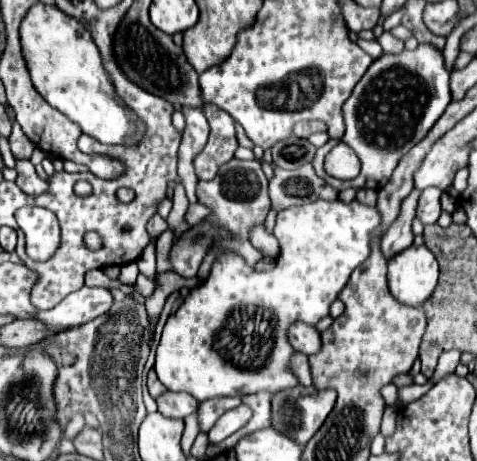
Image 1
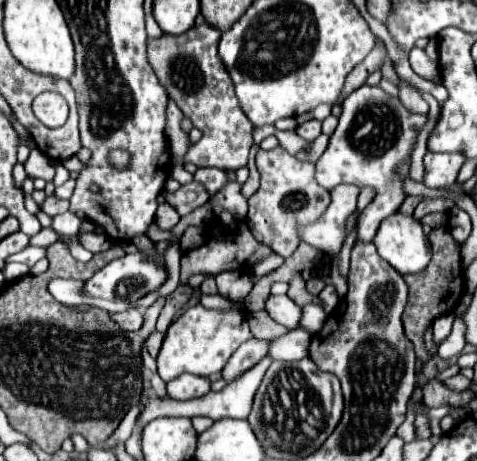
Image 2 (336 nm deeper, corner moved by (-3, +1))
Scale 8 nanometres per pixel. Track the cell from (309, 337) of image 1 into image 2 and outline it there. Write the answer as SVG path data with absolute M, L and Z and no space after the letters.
M269 296L265 300L265 312L279 324L287 328L297 328L301 320L301 308L289 296Z

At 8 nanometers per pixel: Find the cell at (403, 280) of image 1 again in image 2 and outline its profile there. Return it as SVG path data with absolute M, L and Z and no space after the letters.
M395 212L381 222L373 244L377 246L379 256L399 274L417 274L431 260L429 240L421 222L401 212Z

